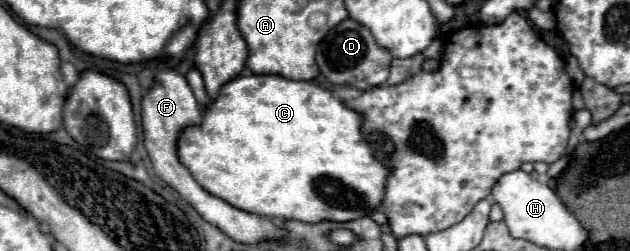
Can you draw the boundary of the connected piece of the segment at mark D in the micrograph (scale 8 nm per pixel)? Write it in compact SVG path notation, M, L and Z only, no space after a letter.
M346 19L340 25L336 25L318 45L316 63L320 67L320 73L334 85L350 85L360 91L366 87L382 87L388 79L388 69L392 63L392 55L388 49L380 47L368 27L360 25L358 21Z

